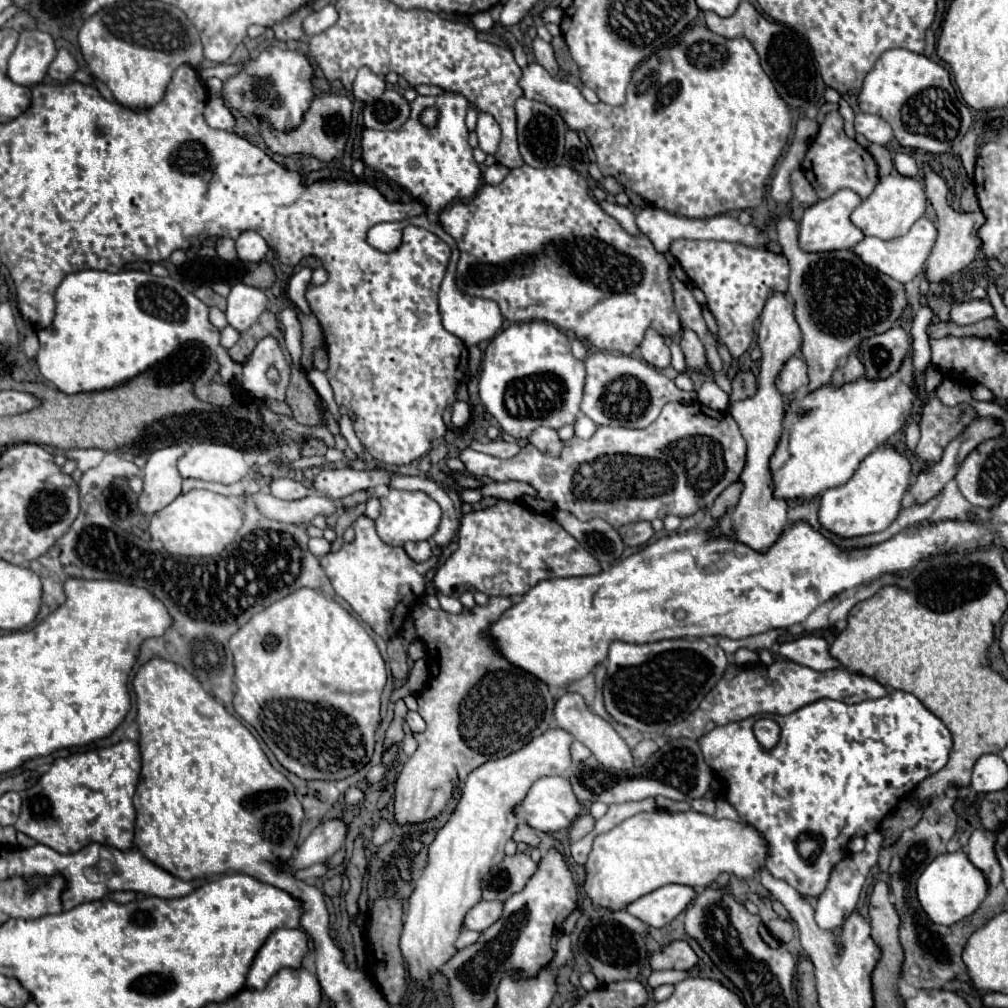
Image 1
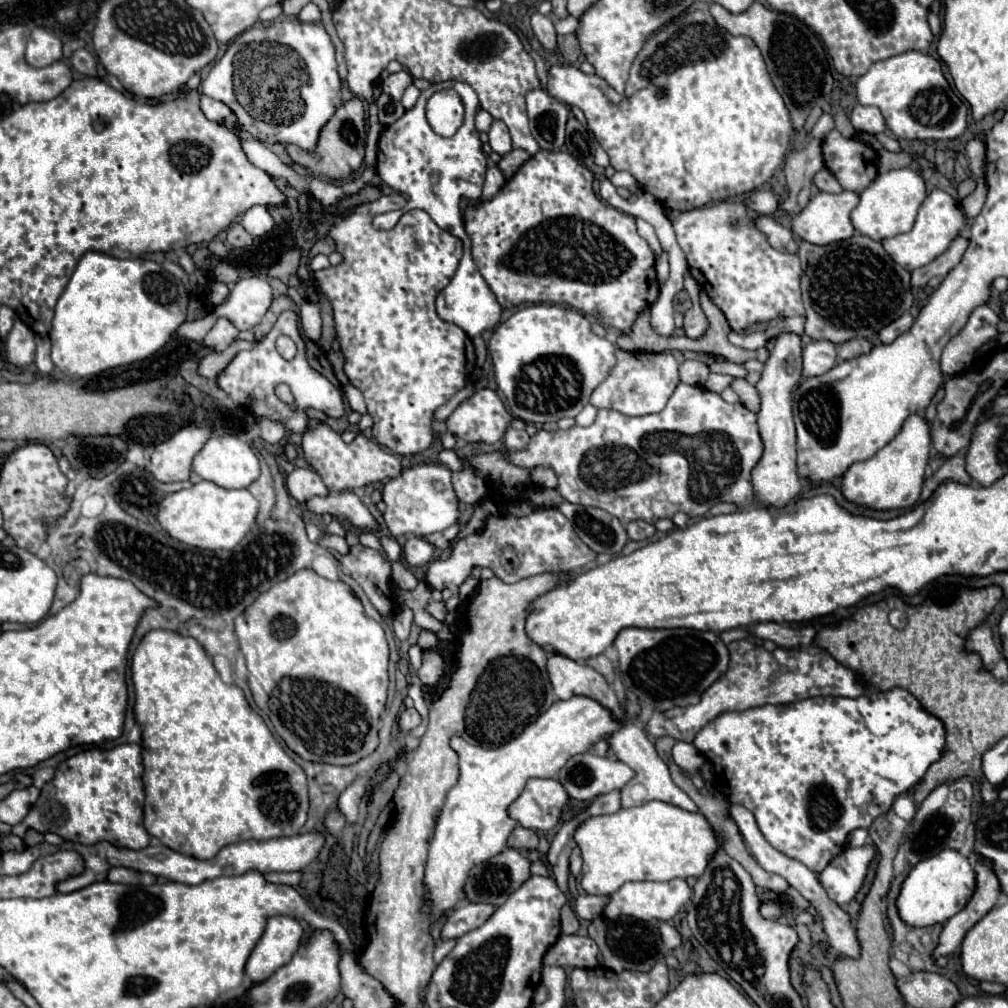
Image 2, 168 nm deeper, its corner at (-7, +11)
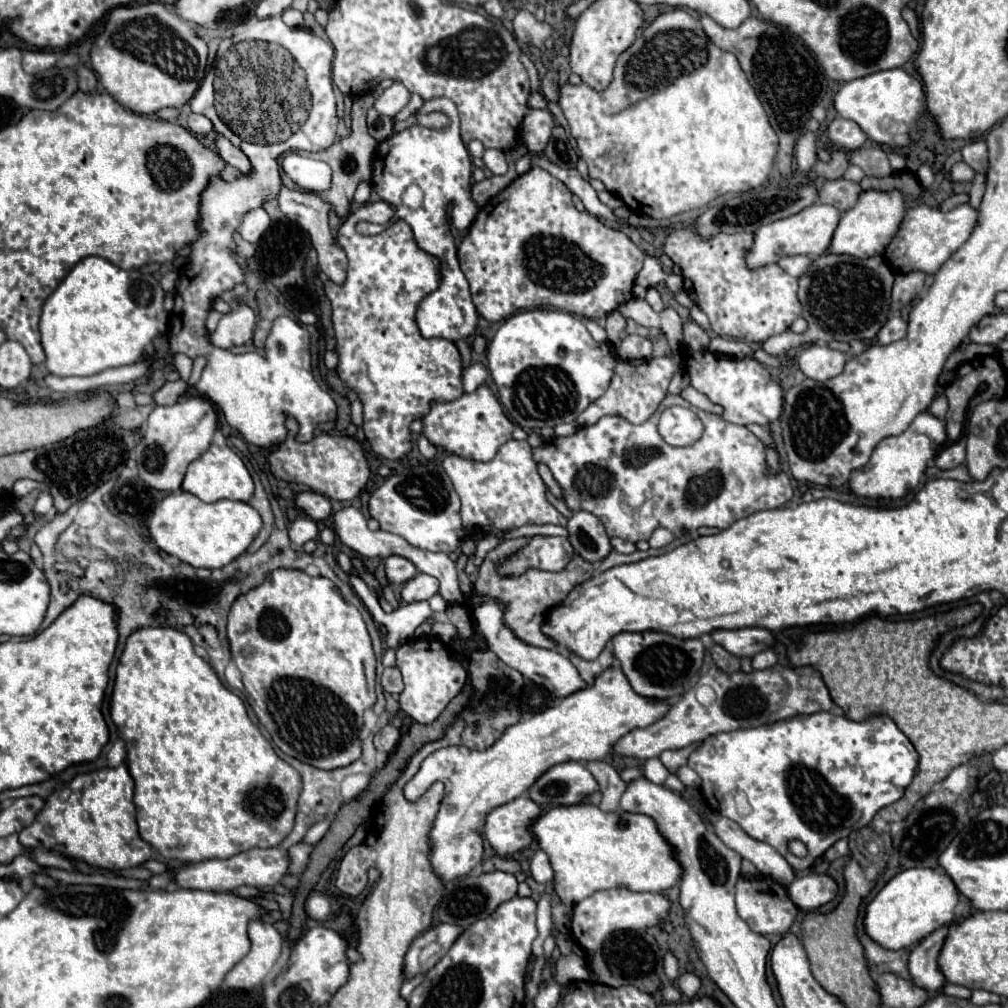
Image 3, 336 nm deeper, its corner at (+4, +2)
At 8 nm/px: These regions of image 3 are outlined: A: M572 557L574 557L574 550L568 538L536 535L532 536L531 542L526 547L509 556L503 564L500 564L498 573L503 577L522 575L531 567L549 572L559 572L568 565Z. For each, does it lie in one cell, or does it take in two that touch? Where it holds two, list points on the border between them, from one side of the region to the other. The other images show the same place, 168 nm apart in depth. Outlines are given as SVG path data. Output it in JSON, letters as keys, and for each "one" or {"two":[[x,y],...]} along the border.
{"A":"one"}

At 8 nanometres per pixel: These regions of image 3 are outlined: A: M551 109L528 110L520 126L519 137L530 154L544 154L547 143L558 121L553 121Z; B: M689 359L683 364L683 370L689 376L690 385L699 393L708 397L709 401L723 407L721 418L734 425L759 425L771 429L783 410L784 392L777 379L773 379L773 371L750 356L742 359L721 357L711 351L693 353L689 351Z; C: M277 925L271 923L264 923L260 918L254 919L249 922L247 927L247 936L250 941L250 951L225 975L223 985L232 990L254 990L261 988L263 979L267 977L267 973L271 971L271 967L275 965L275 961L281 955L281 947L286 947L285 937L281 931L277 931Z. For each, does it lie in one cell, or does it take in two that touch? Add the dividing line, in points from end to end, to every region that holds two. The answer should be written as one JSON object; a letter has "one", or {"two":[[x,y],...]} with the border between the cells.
{"A":"one","B":"one","C":"one"}

